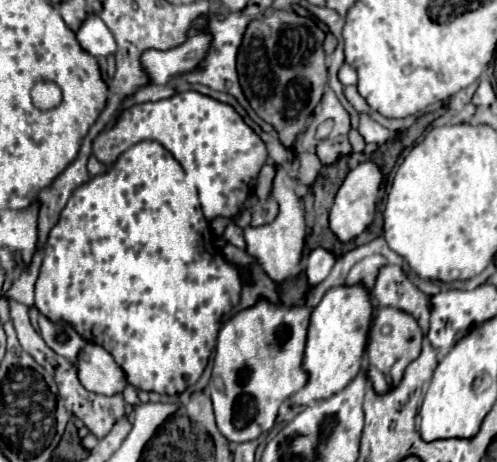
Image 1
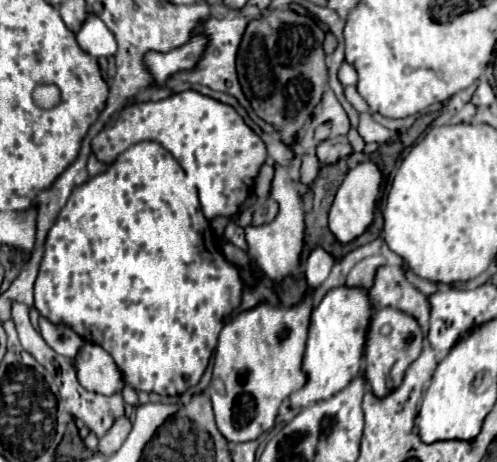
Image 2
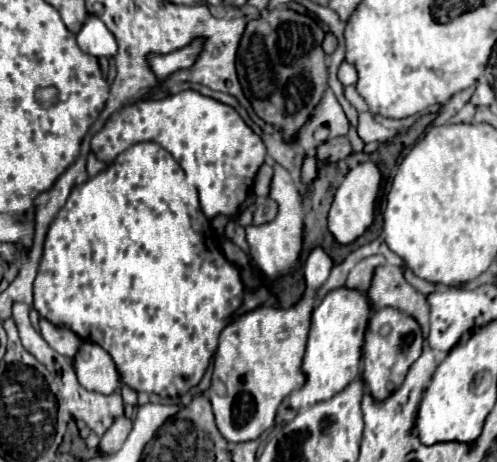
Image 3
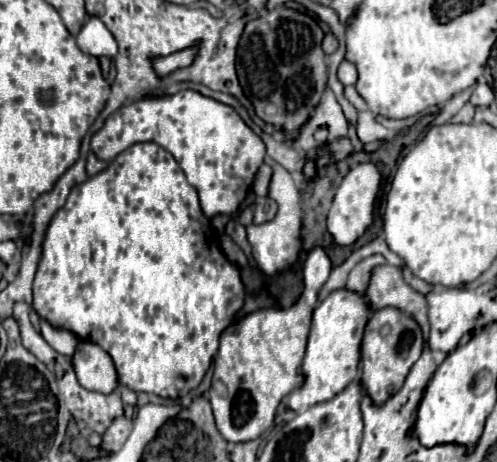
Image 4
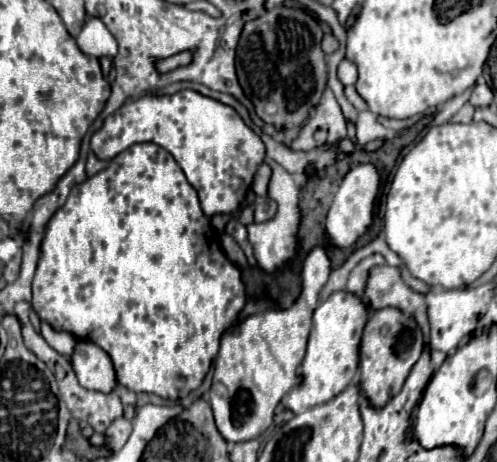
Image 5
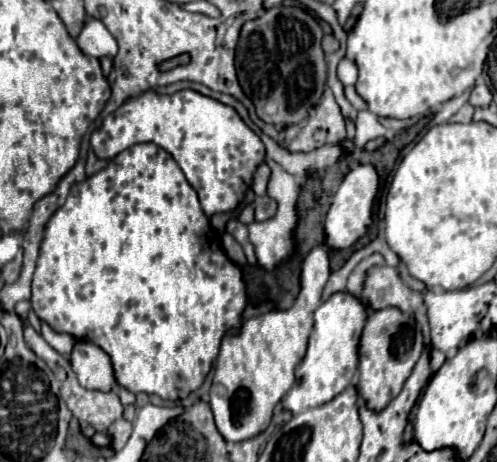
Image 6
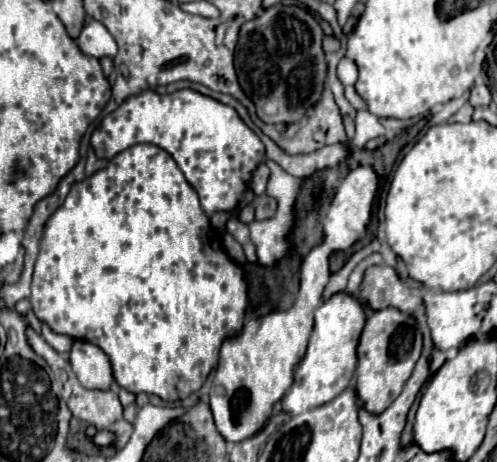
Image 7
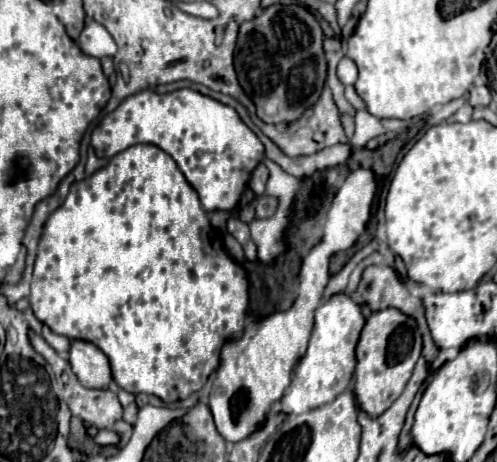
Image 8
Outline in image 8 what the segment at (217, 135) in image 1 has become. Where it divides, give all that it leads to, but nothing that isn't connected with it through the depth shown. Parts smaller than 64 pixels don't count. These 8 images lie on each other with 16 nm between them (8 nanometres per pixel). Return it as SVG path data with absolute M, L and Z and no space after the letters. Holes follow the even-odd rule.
M190 88L172 94L144 90L130 96L114 112L104 116L92 132L92 146L98 158L112 158L134 144L154 144L168 152L198 192L202 208L208 214L232 210L248 186L248 176L264 158L264 144L240 120L234 108Z

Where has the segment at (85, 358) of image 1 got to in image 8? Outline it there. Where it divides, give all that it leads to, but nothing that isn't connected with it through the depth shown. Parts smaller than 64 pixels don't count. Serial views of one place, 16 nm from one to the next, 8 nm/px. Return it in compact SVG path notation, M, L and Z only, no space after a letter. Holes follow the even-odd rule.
M74 340L70 348L70 364L80 384L86 388L106 390L112 382L108 356L100 348L96 348L92 342Z

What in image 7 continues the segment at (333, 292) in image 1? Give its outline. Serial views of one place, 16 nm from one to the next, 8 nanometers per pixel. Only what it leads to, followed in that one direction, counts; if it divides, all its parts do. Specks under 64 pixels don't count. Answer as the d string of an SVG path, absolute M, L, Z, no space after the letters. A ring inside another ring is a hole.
M346 292L332 294L314 314L314 330L308 340L308 350L296 366L294 384L282 398L282 408L290 414L300 414L322 406L344 392L356 374L356 346L366 322L364 306Z

